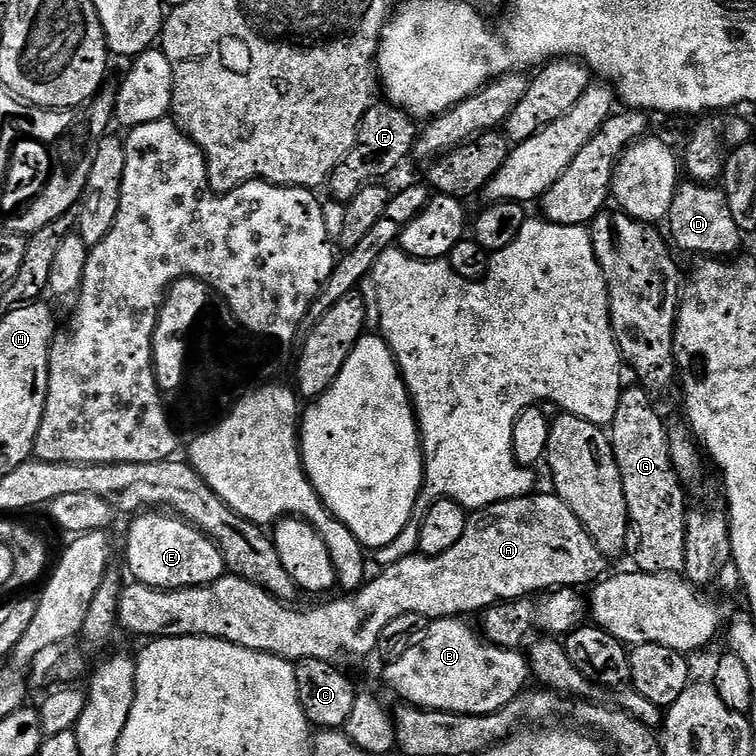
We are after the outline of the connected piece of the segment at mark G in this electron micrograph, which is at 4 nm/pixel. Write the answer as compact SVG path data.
M641 386L625 387L618 398L618 410L610 425L610 439L618 470L622 474L622 490L628 507L628 537L626 538L626 556L632 559L637 569L650 574L683 573L686 562L686 532L690 505L684 497L686 491L680 476L676 473L674 462L670 458L668 428L660 417L658 409L652 405L654 396Z

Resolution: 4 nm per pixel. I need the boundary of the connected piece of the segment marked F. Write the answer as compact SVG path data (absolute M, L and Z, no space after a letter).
M387 102L373 103L360 123L354 146L350 154L332 172L326 192L333 201L347 202L354 198L368 184L383 181L404 159L413 155L418 139L417 121L400 108Z

